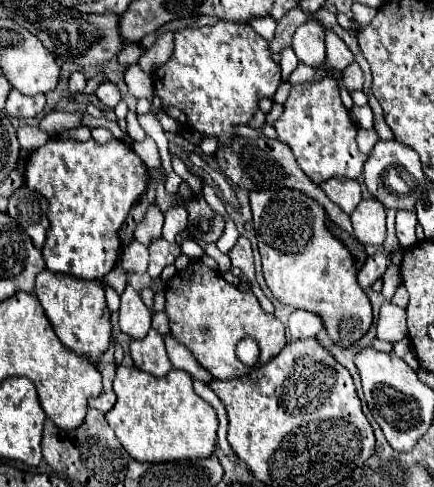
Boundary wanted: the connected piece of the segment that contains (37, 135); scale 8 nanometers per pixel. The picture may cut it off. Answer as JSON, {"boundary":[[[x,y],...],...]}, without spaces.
{"boundary":[[[24,125],[24,127],[18,127],[18,141],[22,145],[22,149],[26,151],[34,151],[38,147],[42,147],[50,137],[46,131],[42,131],[40,127],[30,127],[30,125]]]}

